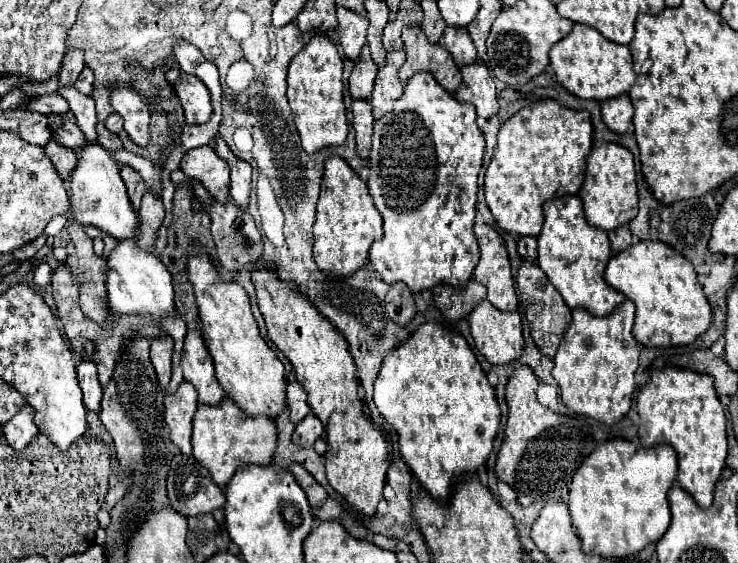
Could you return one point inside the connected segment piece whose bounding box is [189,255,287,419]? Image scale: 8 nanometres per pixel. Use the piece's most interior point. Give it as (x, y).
(247, 368)

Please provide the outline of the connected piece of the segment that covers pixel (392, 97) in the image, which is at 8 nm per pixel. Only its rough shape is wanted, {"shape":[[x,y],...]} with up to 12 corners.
{"shape":[[405,51],[387,53],[369,99],[375,119],[403,95],[397,71]]}

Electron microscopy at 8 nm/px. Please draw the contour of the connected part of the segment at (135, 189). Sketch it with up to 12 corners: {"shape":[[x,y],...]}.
{"shape":[[121,165],[129,201],[139,211],[145,183],[139,173]]}

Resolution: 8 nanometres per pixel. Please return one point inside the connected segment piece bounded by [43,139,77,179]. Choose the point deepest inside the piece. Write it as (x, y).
(64, 159)

